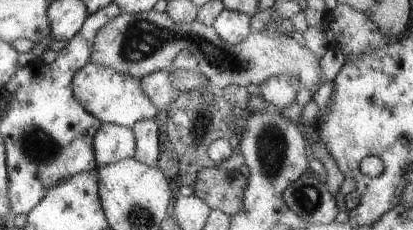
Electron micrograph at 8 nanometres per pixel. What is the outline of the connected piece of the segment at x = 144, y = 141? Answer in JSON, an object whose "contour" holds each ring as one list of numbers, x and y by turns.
{"contour":[[161,118,138,121,131,128,135,136,135,155,138,162,156,167,159,159,159,121]]}

